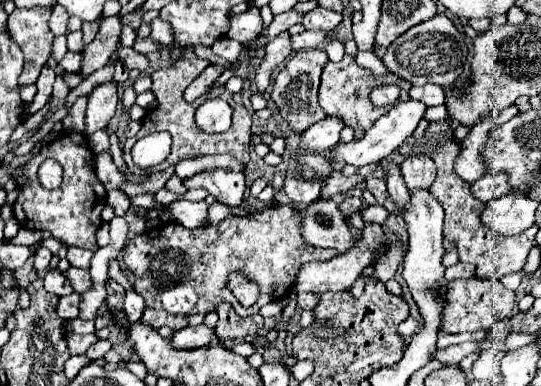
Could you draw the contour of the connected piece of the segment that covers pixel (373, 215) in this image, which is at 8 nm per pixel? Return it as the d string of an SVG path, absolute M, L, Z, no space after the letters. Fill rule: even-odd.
M373 205L373 207L367 207L365 211L361 211L361 219L365 223L379 223L379 225L383 225L387 215L389 215L387 209L381 207L381 205Z

